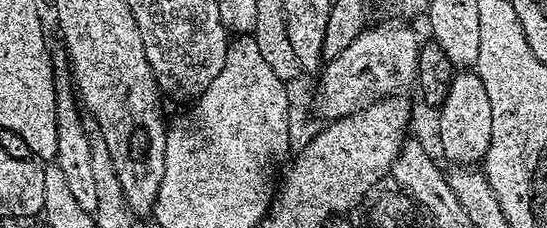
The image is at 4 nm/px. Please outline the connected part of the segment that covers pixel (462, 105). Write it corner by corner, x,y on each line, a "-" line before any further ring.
462,69
452,81
452,89
448,89
448,101
437,112
438,139
442,142
442,151
454,165
478,165
483,162
490,148
492,137
492,105
488,102
488,92
484,89
484,81
480,81
477,70

